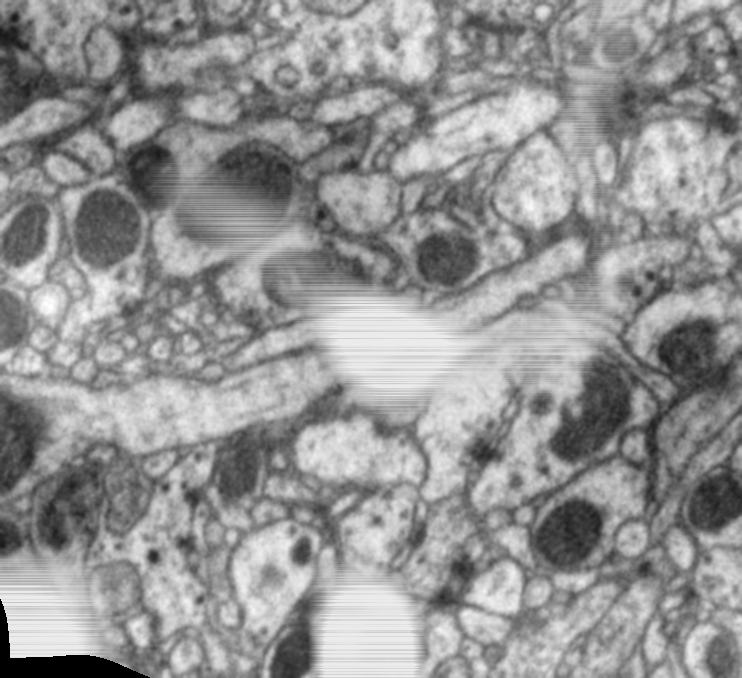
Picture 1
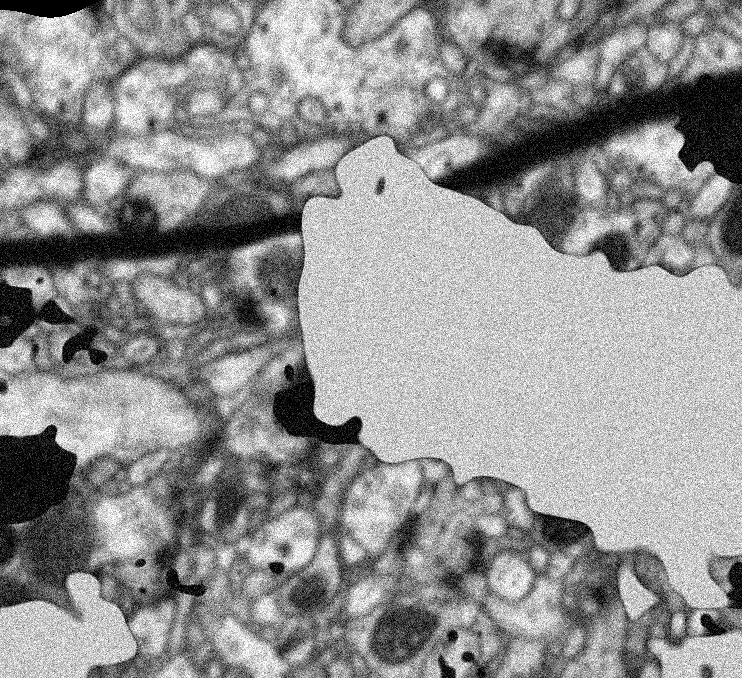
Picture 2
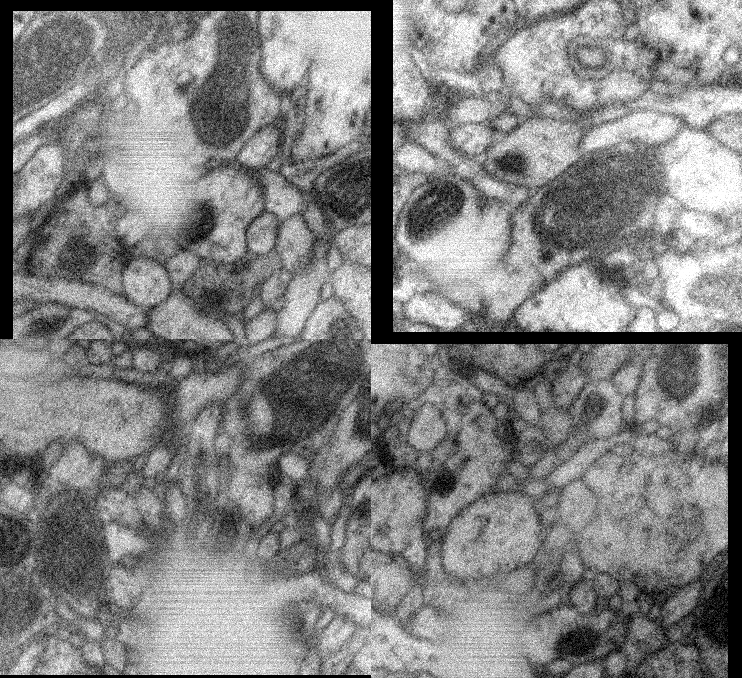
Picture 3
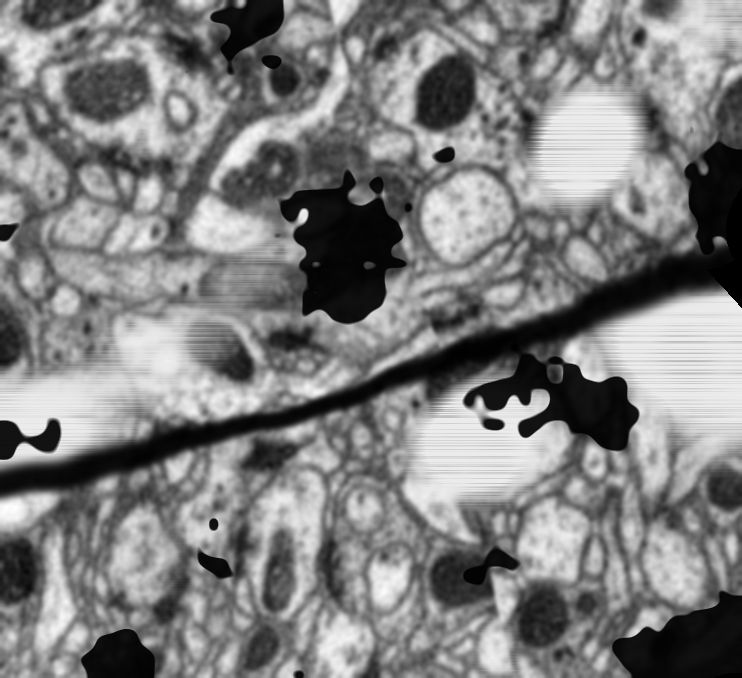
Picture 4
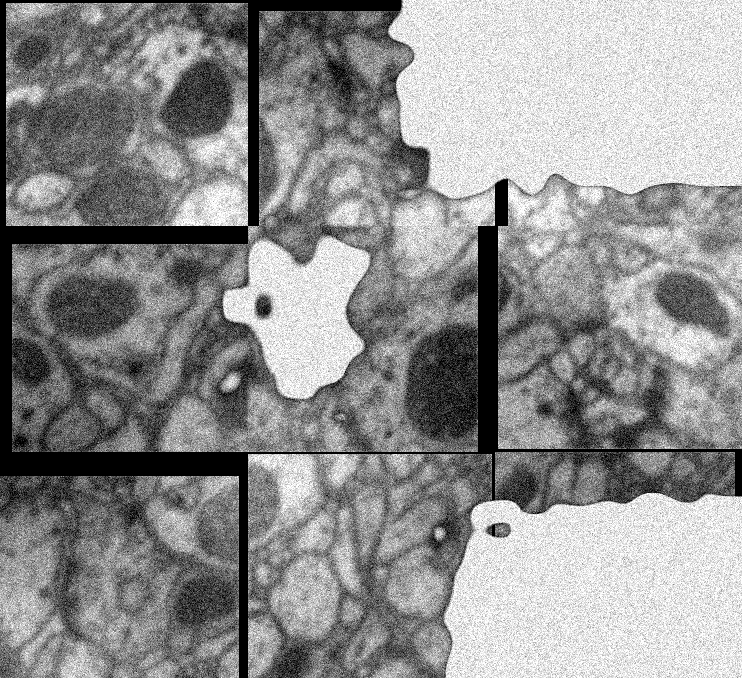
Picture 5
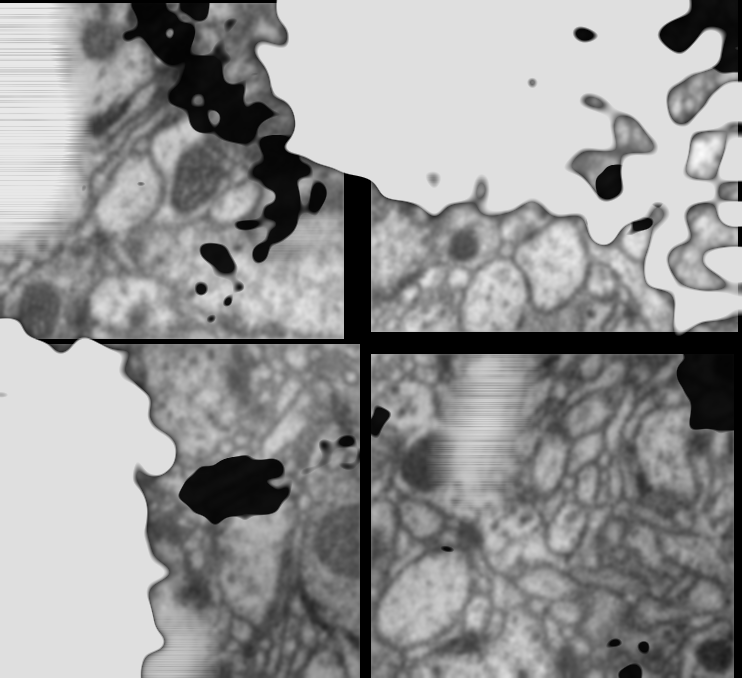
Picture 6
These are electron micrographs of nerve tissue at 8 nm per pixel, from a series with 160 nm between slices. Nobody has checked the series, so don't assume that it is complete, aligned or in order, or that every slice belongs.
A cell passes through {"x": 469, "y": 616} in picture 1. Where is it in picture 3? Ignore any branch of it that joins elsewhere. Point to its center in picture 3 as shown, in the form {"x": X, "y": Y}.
{"x": 178, "y": 321}

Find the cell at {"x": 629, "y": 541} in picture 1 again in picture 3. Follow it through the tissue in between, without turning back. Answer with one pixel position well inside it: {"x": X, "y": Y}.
{"x": 260, "y": 236}

